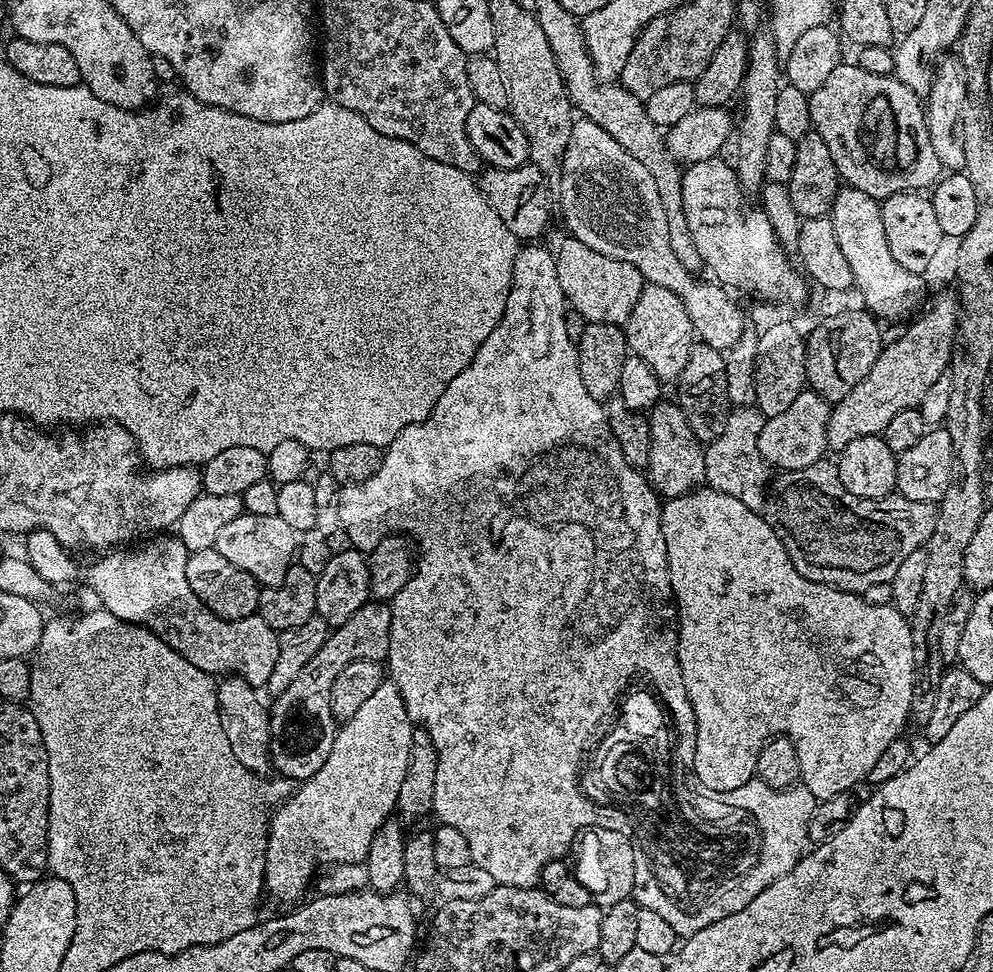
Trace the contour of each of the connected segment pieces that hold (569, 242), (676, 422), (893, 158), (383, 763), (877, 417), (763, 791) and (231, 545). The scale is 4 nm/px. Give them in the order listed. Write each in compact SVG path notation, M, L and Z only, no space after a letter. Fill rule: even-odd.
M571 236L565 237L559 250L556 250L555 258L559 285L565 301L573 311L578 312L589 323L620 326L628 320L646 283L637 267L628 262L608 258Z
M661 402L646 416L650 426L650 454L646 476L661 497L684 496L704 480L705 445L697 438L679 403Z
M842 62L834 74L830 74L830 78L818 86L818 90L810 93L808 101L812 127L822 134L822 142L826 142L830 158L834 158L834 166L847 187L862 190L862 194L870 194L883 202L890 194L931 189L940 179L942 165L930 142L925 105L918 93L910 90L910 86L906 86L894 74L869 74L855 62Z
M391 682L380 684L378 690L362 702L354 718L343 721L339 728L340 733L331 737L332 749L326 764L313 777L301 783L296 788L297 792L277 812L275 809L271 813L264 883L267 891L272 891L280 900L299 901L319 864L335 866L364 862L376 832L396 812L398 789L402 786L402 778L406 778L414 731L414 722L408 717L406 702L398 686Z
M938 293L932 300L932 309L923 312L911 321L913 324L897 340L889 344L887 341L881 347L870 374L866 374L846 398L835 401L828 414L829 449L839 450L854 442L854 438L883 433L886 422L890 422L898 410L920 405L922 398L926 398L926 390L947 373L952 363L952 350L958 343L957 293Z
M755 778L738 786L738 790L734 790L732 796L724 797L732 804L741 804L744 808L756 812L756 816L760 816L760 824L764 824L764 837L768 840L768 844L764 844L764 860L760 860L760 868L756 868L756 872L752 872L752 876L748 876L744 884L740 884L734 902L730 902L731 912L737 912L758 894L762 894L762 890L766 890L770 882L794 870L794 866L803 858L810 844L808 838L810 818L814 814L818 801L810 794L810 790L803 786L771 788L766 786L766 782Z
M245 514L234 518L218 534L215 550L226 558L226 562L234 562L238 570L246 570L255 578L257 584L264 588L277 588L286 578L286 570L291 568L298 552L298 536L290 525L278 515Z

